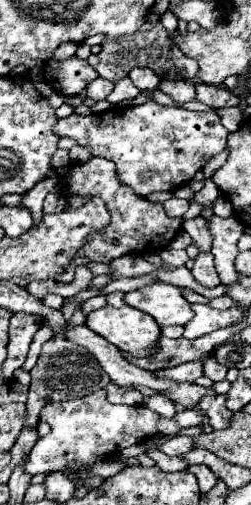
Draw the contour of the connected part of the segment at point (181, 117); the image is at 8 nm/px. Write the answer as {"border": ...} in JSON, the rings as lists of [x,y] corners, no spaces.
{"border":[[[153,99],[149,103],[137,105],[137,107],[111,107],[105,113],[93,113],[89,117],[79,117],[71,115],[65,117],[57,123],[55,127],[59,137],[73,137],[79,145],[89,147],[89,151],[97,157],[111,159],[117,167],[117,177],[121,183],[129,185],[137,195],[149,195],[155,191],[173,191],[183,183],[189,183],[193,175],[203,167],[201,159],[197,159],[201,153],[203,155],[217,155],[225,149],[225,139],[227,139],[227,129],[221,125],[221,119],[215,111],[189,111],[183,107],[165,107],[155,103]]]}

